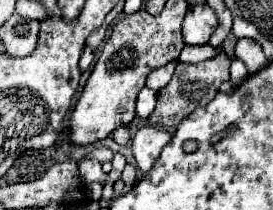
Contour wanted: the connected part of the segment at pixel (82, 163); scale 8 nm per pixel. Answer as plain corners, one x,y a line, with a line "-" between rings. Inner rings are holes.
79,160
79,170
81,170
81,178
85,180
85,184
89,182
109,182
109,174
105,174
101,170
99,162
93,160

